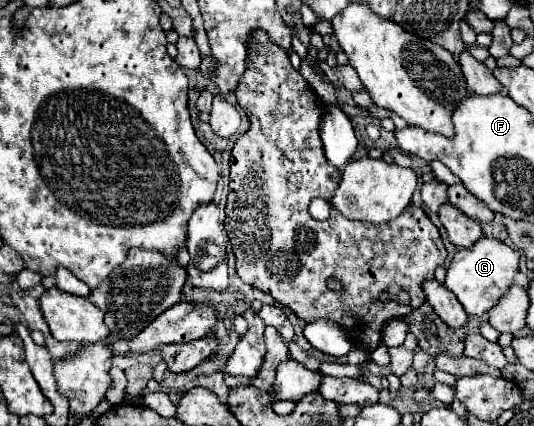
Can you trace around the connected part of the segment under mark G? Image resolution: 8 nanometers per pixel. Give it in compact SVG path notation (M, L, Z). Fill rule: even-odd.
M482 237L470 249L458 249L446 275L446 287L458 297L468 315L482 315L490 311L498 299L514 285L514 275L518 273L518 251L494 237Z

